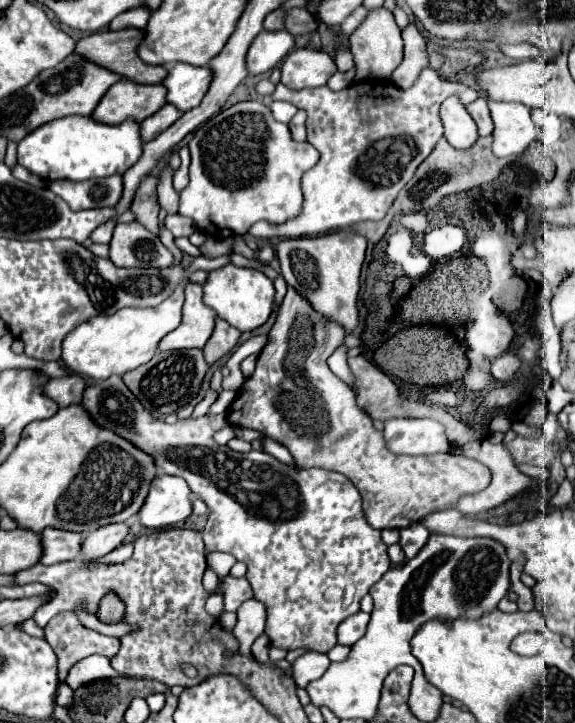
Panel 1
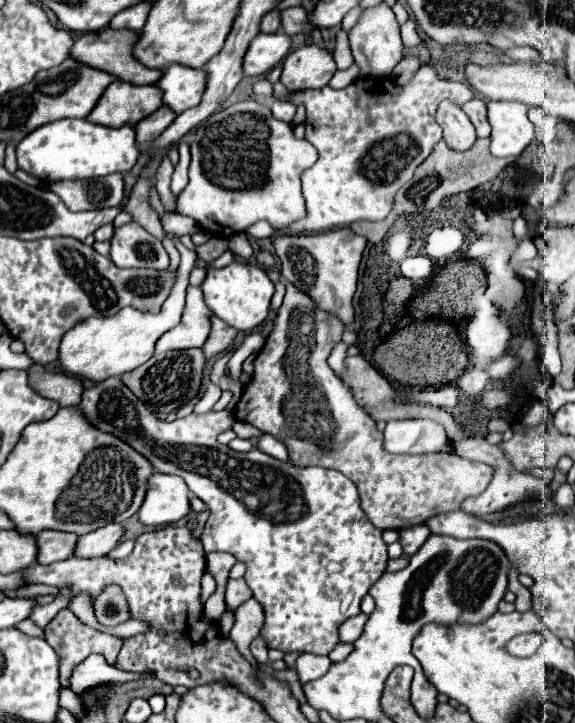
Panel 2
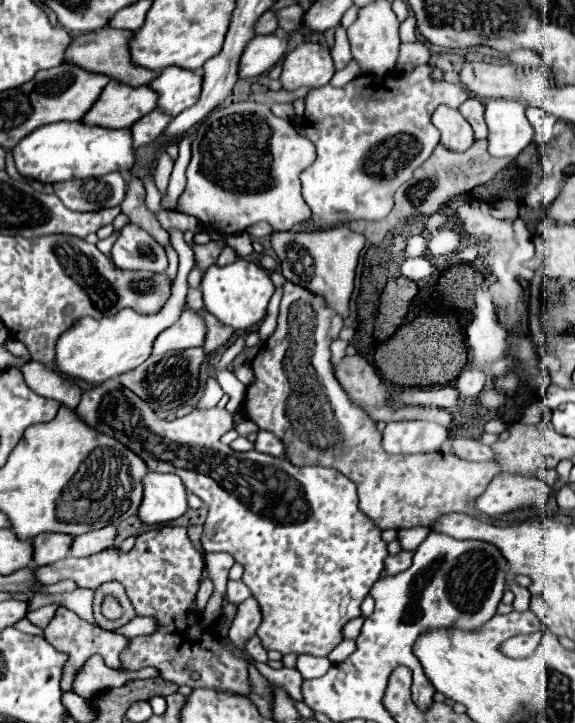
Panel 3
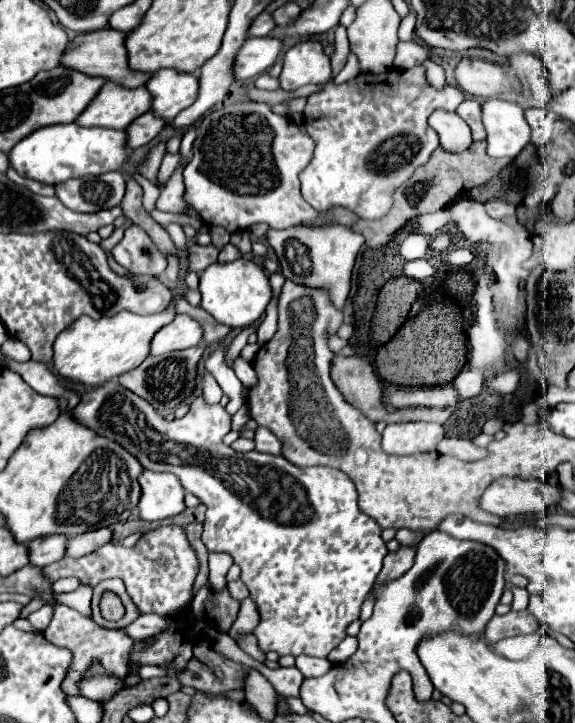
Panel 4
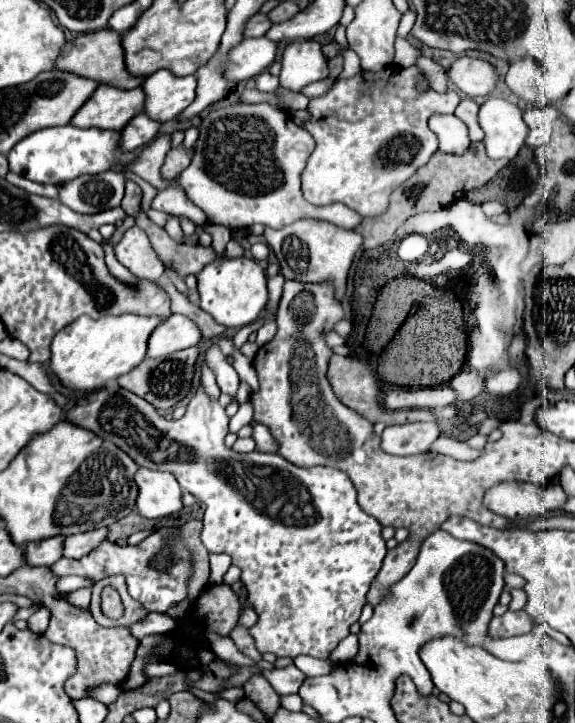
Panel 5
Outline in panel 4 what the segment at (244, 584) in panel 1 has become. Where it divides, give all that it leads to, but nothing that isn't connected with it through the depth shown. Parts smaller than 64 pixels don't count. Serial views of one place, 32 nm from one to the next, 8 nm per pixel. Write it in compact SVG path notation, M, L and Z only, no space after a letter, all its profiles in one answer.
M236 580L236 582L230 582L228 584L228 590L230 590L230 594L236 598L236 600L244 600L244 598L248 598L250 596L250 592L248 592L248 588L244 586L244 582L240 582L240 580Z

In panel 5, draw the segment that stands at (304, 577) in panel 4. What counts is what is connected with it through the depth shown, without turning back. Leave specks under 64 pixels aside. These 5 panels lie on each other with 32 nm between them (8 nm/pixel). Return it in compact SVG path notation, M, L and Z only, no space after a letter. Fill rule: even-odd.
M108 382L102 390L96 390L96 392L90 392L86 396L82 396L66 414L64 414L64 420L72 422L74 426L80 426L80 428L86 428L90 432L94 432L96 436L100 436L102 440L108 440L112 444L116 444L118 448L122 448L128 456L132 456L132 460L136 460L138 466L142 468L150 468L150 470L166 470L166 472L172 472L176 476L176 480L180 482L182 490L190 492L196 496L196 500L204 502L206 504L206 512L204 512L204 528L202 528L202 544L206 546L206 550L210 554L228 554L232 558L232 564L238 566L241 570L240 580L246 590L248 590L248 600L250 604L254 606L256 614L258 614L258 622L248 630L250 636L254 638L254 644L256 644L256 650L260 650L260 654L266 654L266 652L272 652L276 654L278 658L282 656L288 656L288 658L296 658L300 654L308 654L308 656L314 656L314 658L328 658L330 652L338 646L340 640L344 640L348 634L350 634L350 626L354 622L358 622L360 618L360 612L362 612L362 606L366 604L366 592L374 580L374 576L378 574L380 566L382 566L382 560L386 556L386 542L382 538L382 526L376 518L372 518L370 514L366 514L358 502L356 502L356 488L354 484L350 482L350 478L336 470L336 468L328 468L328 466L312 466L312 468L298 468L290 462L286 462L282 456L278 454L266 454L266 452L250 452L250 454L238 454L230 448L224 446L224 436L228 434L228 416L224 412L224 408L218 404L218 400L210 398L202 386L198 386L194 398L188 402L186 408L186 414L180 418L180 420L168 420L164 426L154 426L152 422L152 414L142 414L142 398L138 398L136 394L120 388L116 382ZM168 440L180 444L180 446L168 446Z

